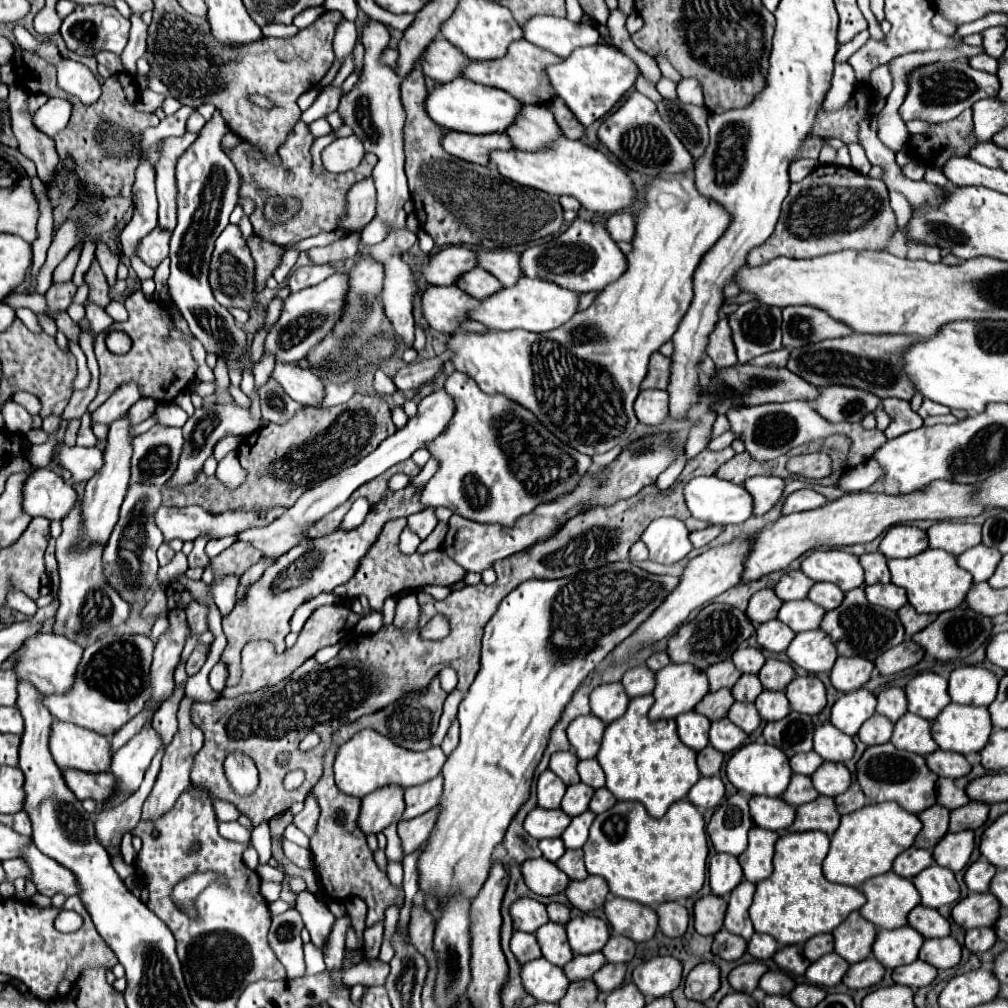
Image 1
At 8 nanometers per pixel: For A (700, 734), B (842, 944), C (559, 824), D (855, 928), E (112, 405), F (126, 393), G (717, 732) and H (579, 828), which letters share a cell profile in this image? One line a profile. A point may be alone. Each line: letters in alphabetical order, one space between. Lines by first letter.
A
B D
C
E F
G
H

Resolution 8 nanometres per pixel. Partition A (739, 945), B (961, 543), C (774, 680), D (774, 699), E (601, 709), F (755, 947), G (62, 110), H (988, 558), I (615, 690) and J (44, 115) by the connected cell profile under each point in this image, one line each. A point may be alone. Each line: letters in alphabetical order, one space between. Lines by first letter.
A
B
C
D
E I
F
G J
H

